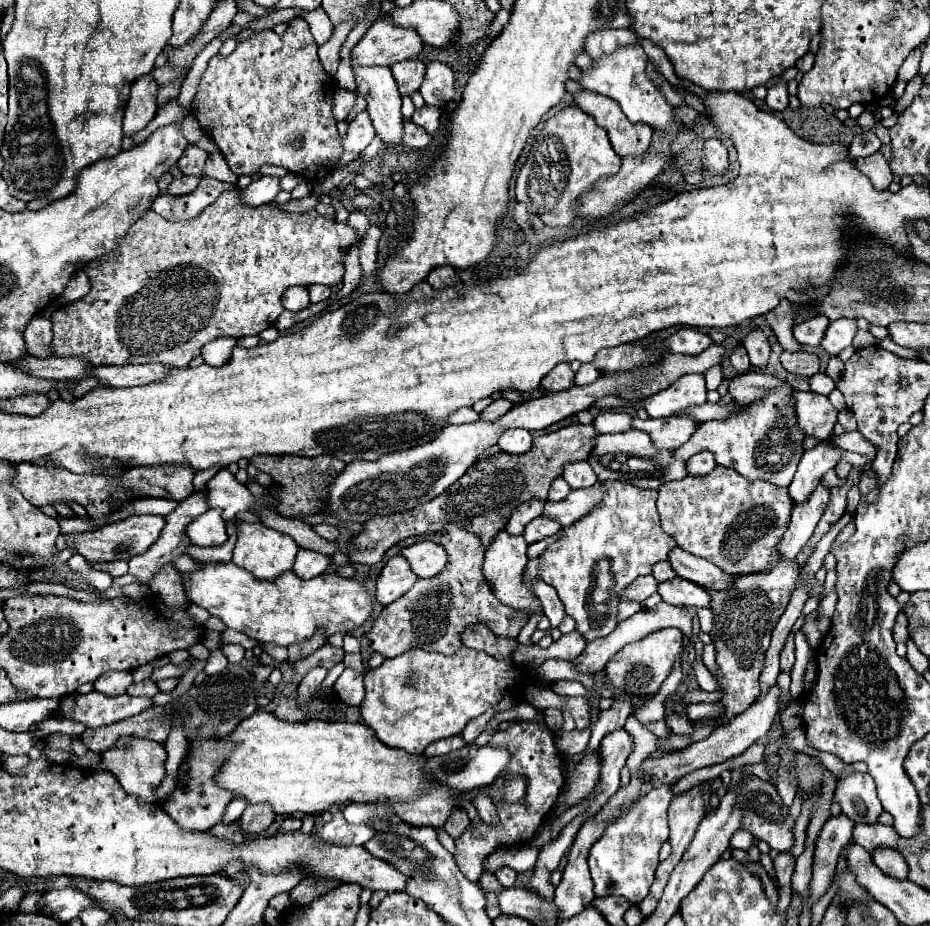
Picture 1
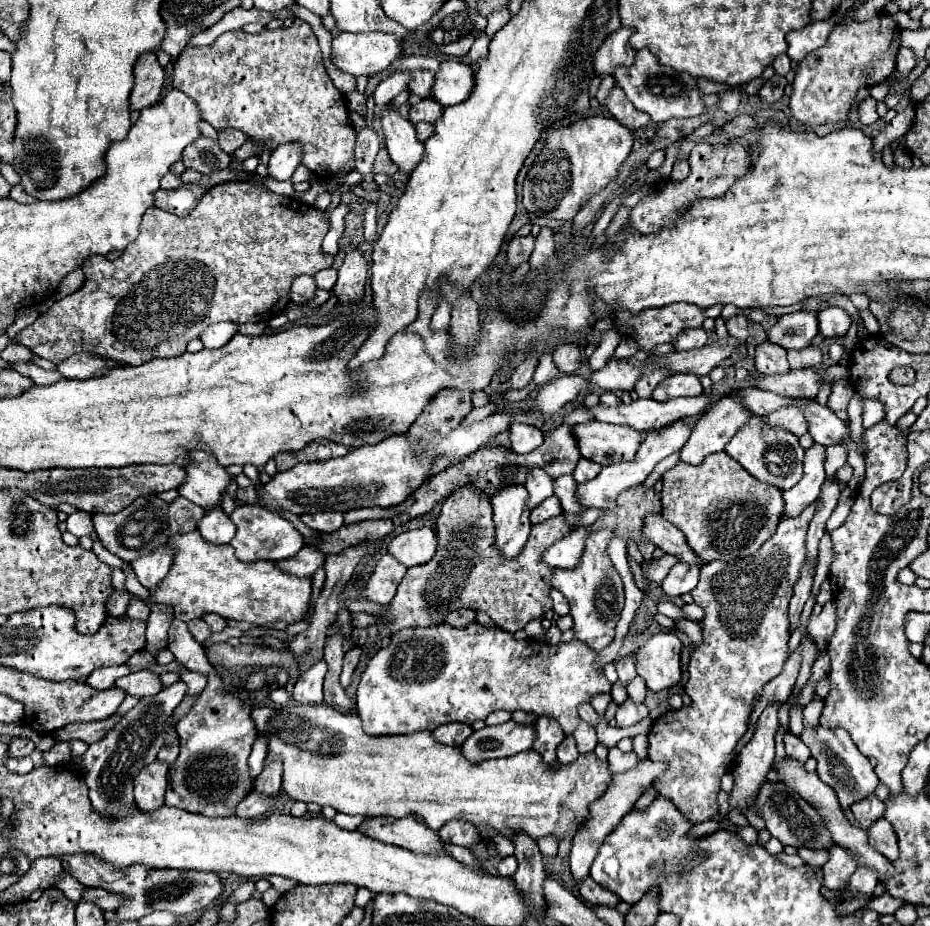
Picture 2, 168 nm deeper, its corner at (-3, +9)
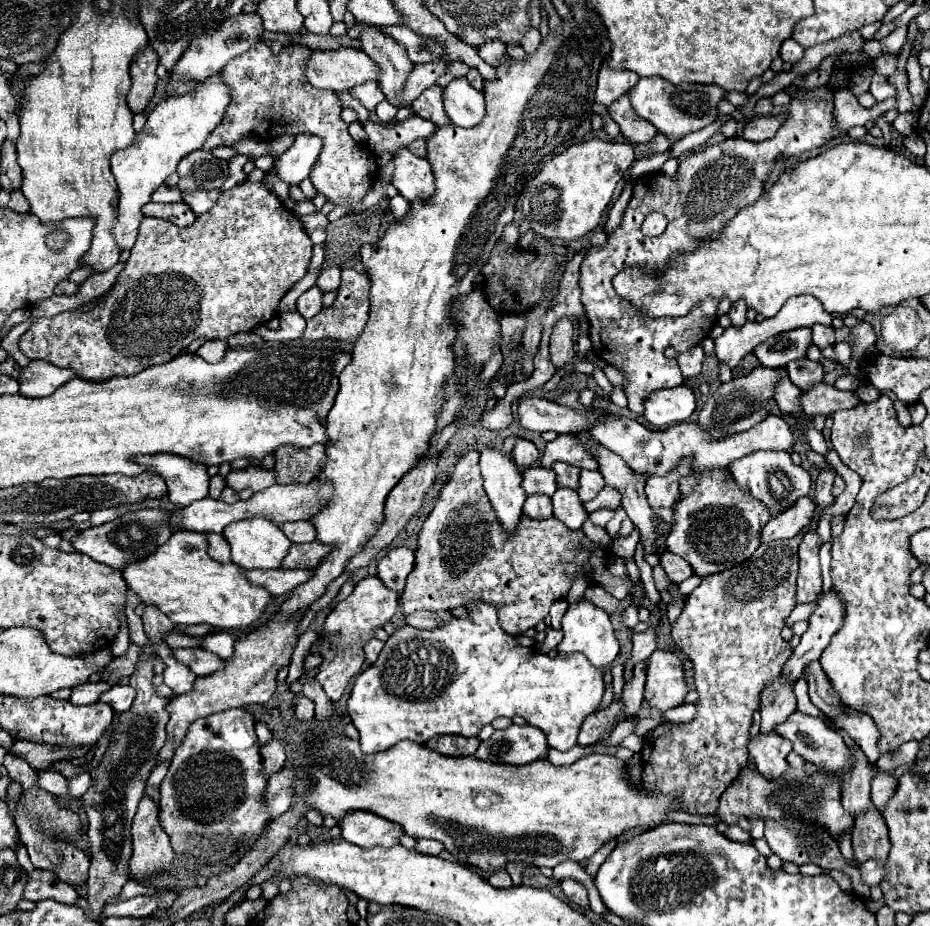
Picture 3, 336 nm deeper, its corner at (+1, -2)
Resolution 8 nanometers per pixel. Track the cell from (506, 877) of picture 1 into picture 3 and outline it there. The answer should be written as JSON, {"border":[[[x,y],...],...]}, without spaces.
{"border":[[[506,869],[494,871],[494,873],[488,877],[488,883],[490,883],[492,887],[512,887],[512,879],[510,879],[510,875],[506,873]]]}

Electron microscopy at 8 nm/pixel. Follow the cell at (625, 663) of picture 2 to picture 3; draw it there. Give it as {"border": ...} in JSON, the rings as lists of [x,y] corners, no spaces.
{"border":[[[646,629],[644,633],[634,633],[632,635],[634,649],[632,649],[632,665],[644,663],[652,651],[656,649],[656,629]]]}

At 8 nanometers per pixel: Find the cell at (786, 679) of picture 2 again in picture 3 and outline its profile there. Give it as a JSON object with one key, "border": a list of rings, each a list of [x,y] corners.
{"border":[[[830,591],[818,597],[818,607],[810,615],[810,627],[802,635],[798,647],[794,649],[790,661],[784,665],[782,675],[786,681],[796,683],[802,677],[802,671],[808,663],[820,659],[822,651],[828,647],[830,637],[840,629],[844,619],[844,605]]]}

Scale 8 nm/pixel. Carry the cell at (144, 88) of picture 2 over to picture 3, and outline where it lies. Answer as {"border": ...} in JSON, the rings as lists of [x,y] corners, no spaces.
{"border":[[[152,47],[142,49],[132,61],[130,65],[132,89],[128,93],[128,107],[132,113],[142,113],[150,103],[158,81],[156,67],[158,67],[158,55]]]}

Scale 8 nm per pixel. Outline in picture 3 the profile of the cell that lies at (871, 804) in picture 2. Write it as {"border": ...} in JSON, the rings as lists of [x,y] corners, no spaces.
{"border":[[[856,749],[852,775],[842,791],[842,805],[848,813],[852,813],[852,817],[856,817],[862,811],[868,811],[868,807],[874,805],[870,799],[870,781],[874,775],[876,771],[870,767],[866,755],[860,749]]]}

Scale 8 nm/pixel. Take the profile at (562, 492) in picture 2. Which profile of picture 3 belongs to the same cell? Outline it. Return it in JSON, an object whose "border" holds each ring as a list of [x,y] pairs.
{"border":[[[558,489],[552,495],[554,505],[554,517],[560,519],[570,529],[582,529],[584,521],[588,519],[588,513],[574,489]]]}

